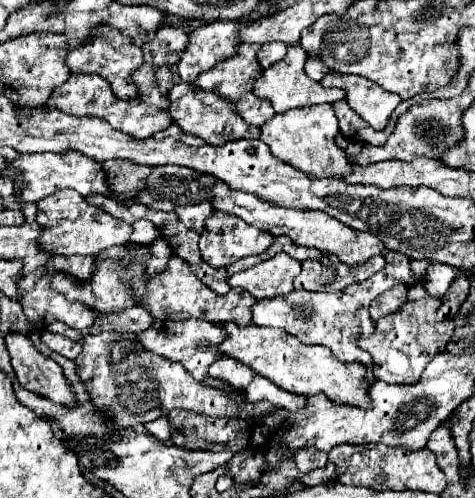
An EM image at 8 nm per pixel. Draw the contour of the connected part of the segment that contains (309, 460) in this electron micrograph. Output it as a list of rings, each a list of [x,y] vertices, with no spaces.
[[[302,448],[302,450],[292,452],[292,456],[298,464],[298,470],[302,472],[310,472],[310,470],[326,466],[326,452],[320,452],[316,448]]]

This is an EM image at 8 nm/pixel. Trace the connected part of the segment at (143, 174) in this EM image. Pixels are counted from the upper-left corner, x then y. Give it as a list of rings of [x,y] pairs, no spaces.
[[[108,160],[102,164],[108,174],[108,188],[118,196],[136,196],[146,188],[146,180],[152,172],[150,166],[132,164],[132,160]]]

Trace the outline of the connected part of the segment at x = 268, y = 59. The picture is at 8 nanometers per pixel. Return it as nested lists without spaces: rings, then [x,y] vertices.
[[[272,42],[272,44],[264,44],[260,50],[260,64],[264,68],[268,68],[272,62],[280,60],[286,54],[286,44],[282,42]]]

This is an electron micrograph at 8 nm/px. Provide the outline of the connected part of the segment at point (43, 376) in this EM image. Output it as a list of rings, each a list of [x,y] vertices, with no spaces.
[[[10,332],[6,336],[6,348],[12,358],[12,368],[26,390],[48,396],[52,402],[74,406],[74,394],[62,374],[62,368],[52,358],[36,350],[28,336]]]

